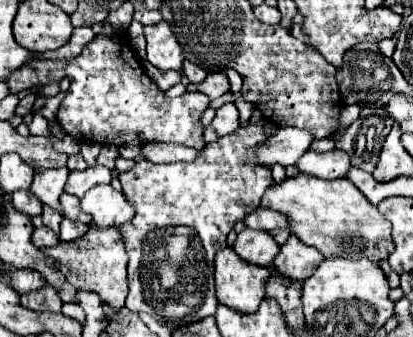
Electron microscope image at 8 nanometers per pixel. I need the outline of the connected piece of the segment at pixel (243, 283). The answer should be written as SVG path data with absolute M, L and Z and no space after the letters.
M232 248L220 250L216 254L214 266L218 302L242 314L256 312L264 300L264 288L272 270L238 258Z

